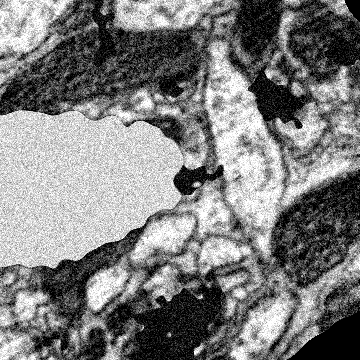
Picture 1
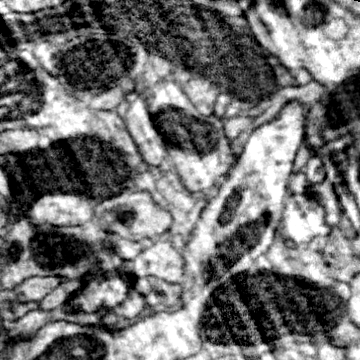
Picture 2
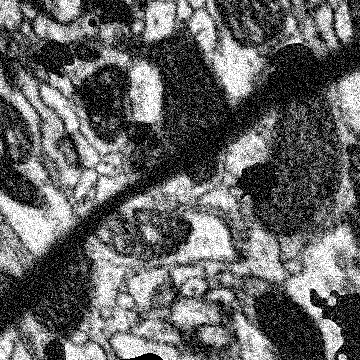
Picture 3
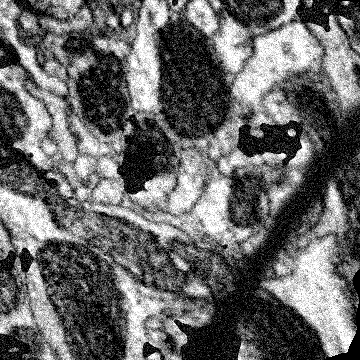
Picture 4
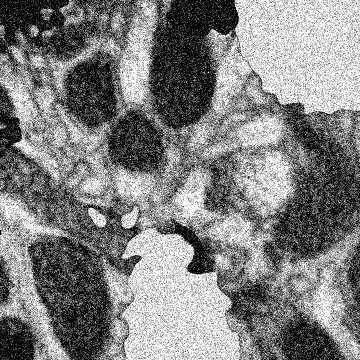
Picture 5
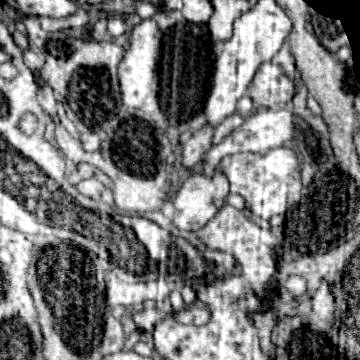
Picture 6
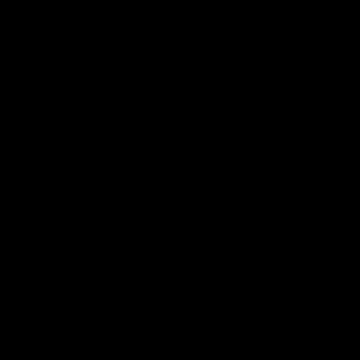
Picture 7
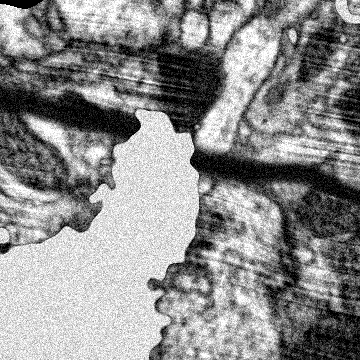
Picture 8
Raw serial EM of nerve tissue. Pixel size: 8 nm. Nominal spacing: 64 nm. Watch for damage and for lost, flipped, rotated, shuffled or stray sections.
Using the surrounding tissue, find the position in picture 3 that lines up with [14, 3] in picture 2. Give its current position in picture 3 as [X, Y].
[343, 12]

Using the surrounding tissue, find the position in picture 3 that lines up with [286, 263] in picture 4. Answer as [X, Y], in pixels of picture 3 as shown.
[297, 262]

